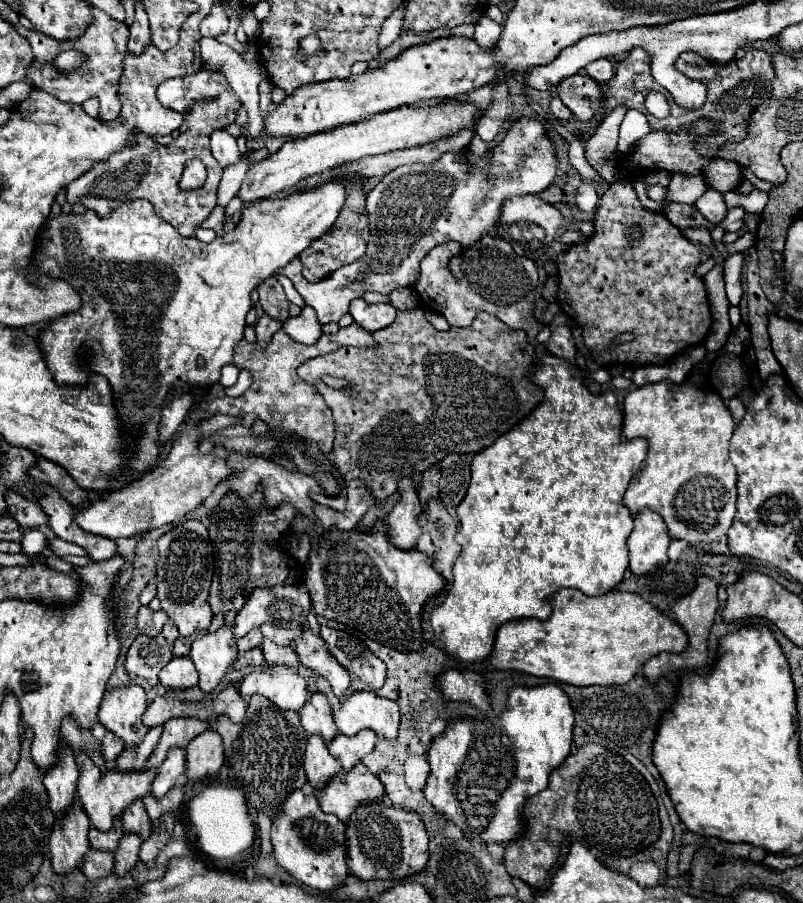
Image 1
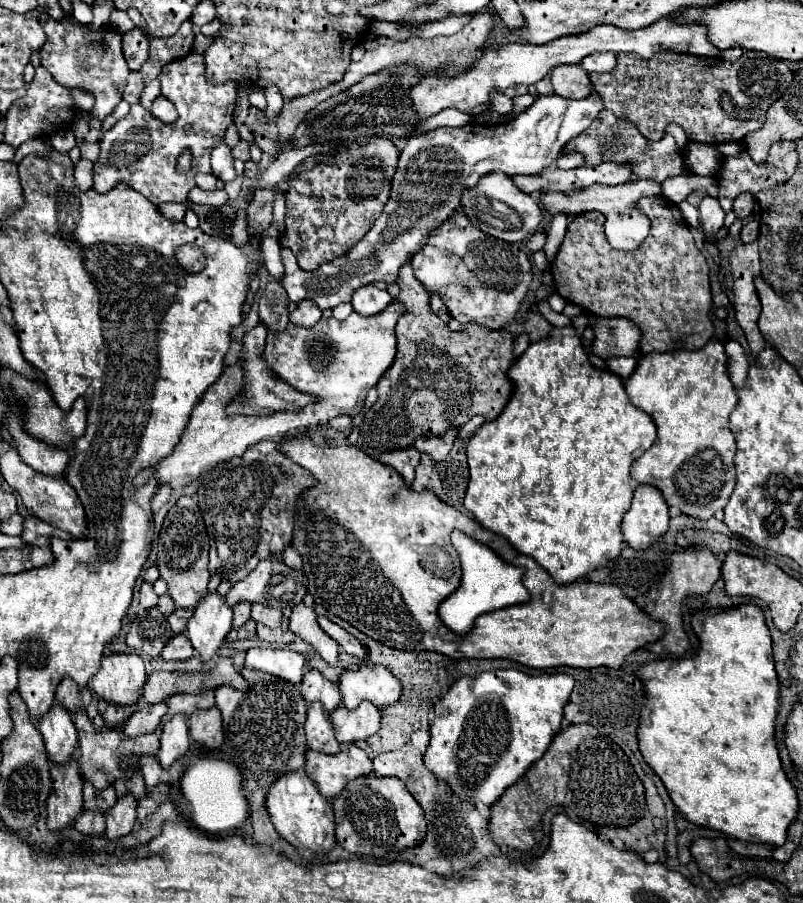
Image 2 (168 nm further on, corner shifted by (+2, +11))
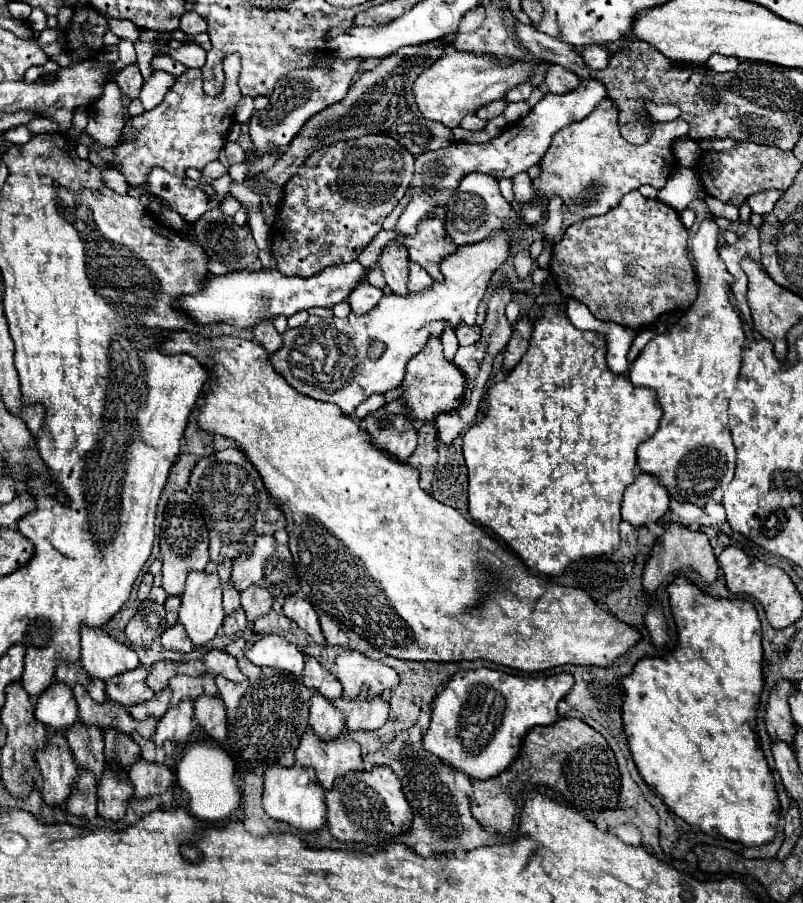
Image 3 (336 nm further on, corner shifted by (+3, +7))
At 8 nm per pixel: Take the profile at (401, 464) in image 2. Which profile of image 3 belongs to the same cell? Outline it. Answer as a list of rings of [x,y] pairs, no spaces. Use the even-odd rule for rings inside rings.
[[[378,409],[362,421],[362,429],[380,451],[400,463],[406,463],[416,449],[416,429],[404,415],[390,415],[384,409]]]

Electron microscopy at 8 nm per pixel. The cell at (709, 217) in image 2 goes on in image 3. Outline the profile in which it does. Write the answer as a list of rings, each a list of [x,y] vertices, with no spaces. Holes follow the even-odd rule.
[[[706,217],[702,223],[700,223],[700,229],[698,233],[694,235],[692,239],[692,257],[696,261],[696,277],[698,277],[698,299],[694,301],[694,305],[676,321],[678,325],[672,325],[670,327],[670,333],[668,335],[656,335],[644,349],[642,353],[638,355],[638,359],[632,363],[632,369],[628,373],[630,381],[634,385],[650,385],[654,391],[656,391],[656,399],[664,411],[662,419],[660,419],[660,427],[658,431],[650,437],[650,441],[644,441],[642,445],[638,445],[638,467],[642,473],[648,473],[652,477],[656,477],[668,491],[668,495],[672,499],[676,499],[678,503],[692,503],[692,505],[698,505],[698,507],[706,507],[708,501],[716,501],[720,503],[722,501],[722,493],[724,493],[724,487],[732,481],[734,477],[734,461],[736,461],[736,451],[734,451],[734,443],[730,439],[730,429],[728,429],[728,401],[736,389],[736,381],[738,381],[738,373],[740,373],[740,365],[742,365],[742,345],[744,345],[744,329],[742,329],[742,321],[740,321],[740,315],[736,311],[736,307],[730,305],[728,301],[728,289],[730,289],[730,279],[732,275],[726,271],[724,263],[720,261],[718,257],[718,241],[720,241],[720,227],[718,223],[714,221],[714,217]]]

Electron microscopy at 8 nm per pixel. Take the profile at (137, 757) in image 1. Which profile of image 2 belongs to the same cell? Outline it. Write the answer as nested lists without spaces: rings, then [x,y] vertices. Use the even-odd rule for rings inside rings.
[[[155,703],[155,705],[143,705],[139,711],[135,711],[123,731],[129,735],[129,737],[137,737],[137,735],[143,735],[143,733],[149,733],[149,731],[157,731],[161,727],[161,719],[163,715],[167,713],[167,703]]]

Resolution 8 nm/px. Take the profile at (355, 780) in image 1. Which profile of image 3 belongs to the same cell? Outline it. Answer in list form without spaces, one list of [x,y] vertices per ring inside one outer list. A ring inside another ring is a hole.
[[[312,731],[304,733],[296,749],[296,763],[312,767],[324,789],[332,789],[334,781],[348,771],[364,769],[360,745],[356,741],[322,741]]]

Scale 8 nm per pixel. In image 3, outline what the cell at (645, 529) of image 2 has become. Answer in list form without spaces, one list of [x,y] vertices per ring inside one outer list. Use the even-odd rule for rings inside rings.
[[[640,473],[624,493],[622,521],[640,529],[646,523],[662,519],[668,511],[668,501],[666,489],[652,475]]]

